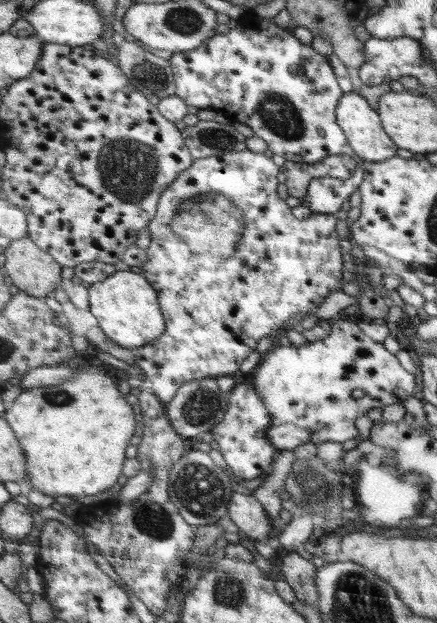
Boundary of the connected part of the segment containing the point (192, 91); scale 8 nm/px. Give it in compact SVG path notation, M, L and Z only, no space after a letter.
M243 19L238 26L230 29L228 33L218 34L208 44L198 50L178 52L171 57L172 68L176 75L177 95L181 96L190 106L198 109L216 108L231 119L246 126L250 126L256 136L268 143L268 149L273 154L283 156L287 161L314 164L334 154L348 155L358 163L354 172L346 179L322 177L314 178L308 184L306 196L301 204L309 208L312 213L336 214L356 191L362 182L362 169L360 158L348 145L348 139L340 125L336 123L336 106L342 98L342 90L332 74L330 64L326 57L316 54L310 46L302 46L297 36L292 36L284 28L278 28L272 19L252 20L246 24Z

